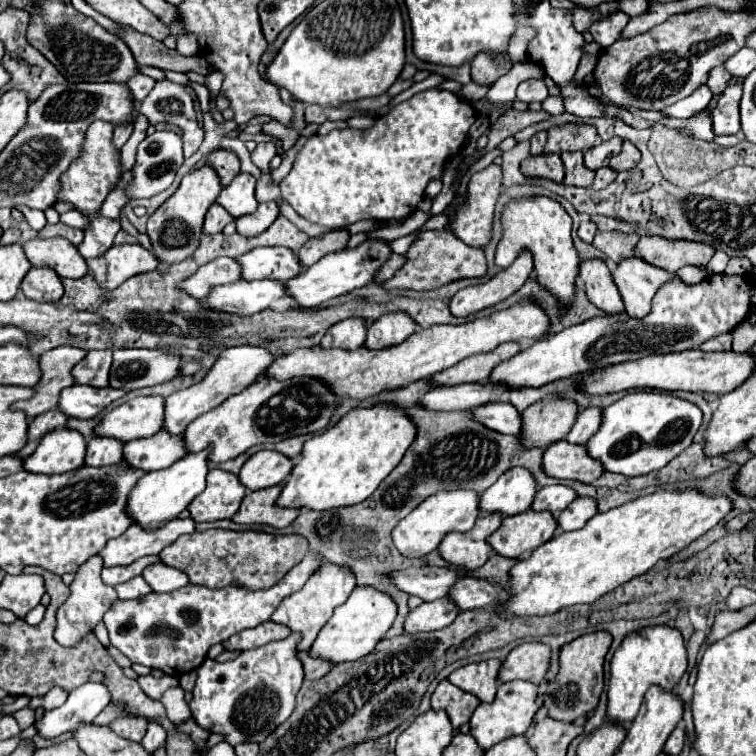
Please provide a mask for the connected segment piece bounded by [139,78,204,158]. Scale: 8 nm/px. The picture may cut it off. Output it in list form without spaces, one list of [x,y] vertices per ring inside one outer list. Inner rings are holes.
[[[167,78],[157,80],[153,90],[141,102],[139,112],[151,126],[157,122],[171,122],[181,128],[185,158],[191,157],[201,146],[204,130],[197,124],[193,98],[181,84],[173,84]]]

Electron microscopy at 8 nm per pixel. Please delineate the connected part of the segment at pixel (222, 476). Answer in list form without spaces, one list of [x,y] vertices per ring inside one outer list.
[[[211,468],[205,490],[193,498],[187,506],[195,522],[213,522],[231,518],[245,496],[245,488],[239,478],[221,468]]]

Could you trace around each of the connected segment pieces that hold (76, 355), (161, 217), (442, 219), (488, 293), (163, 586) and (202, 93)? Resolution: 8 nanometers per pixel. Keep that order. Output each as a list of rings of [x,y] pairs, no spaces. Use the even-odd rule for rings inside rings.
[[[59,346],[55,350],[45,352],[39,358],[43,376],[41,376],[39,384],[35,386],[35,396],[29,400],[23,400],[23,402],[15,402],[11,408],[27,412],[29,418],[35,418],[43,412],[57,408],[61,390],[75,384],[75,380],[71,376],[73,366],[77,362],[81,362],[85,356],[87,356],[85,350],[73,348],[73,346]]]
[[[205,164],[205,166],[185,174],[179,188],[175,190],[175,194],[167,202],[163,202],[155,210],[155,214],[149,216],[147,234],[153,242],[153,254],[161,262],[167,262],[167,264],[181,262],[189,254],[195,252],[195,248],[199,246],[199,238],[201,238],[203,218],[205,218],[209,206],[215,202],[215,198],[219,196],[221,190],[223,190],[223,186],[221,186],[221,180],[219,180],[217,172],[209,164]]]
[[[437,214],[437,216],[429,218],[429,220],[421,226],[421,230],[419,230],[419,232],[423,232],[423,230],[435,230],[435,228],[447,228],[447,222],[449,222],[449,220],[451,220],[451,216]]]
[[[521,252],[521,256],[513,262],[513,266],[501,270],[489,282],[469,286],[457,292],[449,302],[449,310],[453,316],[465,318],[485,308],[491,308],[509,298],[511,294],[515,294],[525,284],[531,272],[533,272],[533,258],[529,252]]]
[[[151,564],[143,570],[143,578],[155,592],[171,592],[187,584],[187,576],[181,570],[169,568],[165,564]]]
[[[190,81],[189,86],[195,91],[197,97],[200,101],[201,110],[203,114],[209,110],[209,91],[208,89],[201,84]]]

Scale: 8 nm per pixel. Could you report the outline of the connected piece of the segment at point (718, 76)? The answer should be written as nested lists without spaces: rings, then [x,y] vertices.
[[[723,66],[715,68],[715,70],[709,74],[709,82],[707,82],[707,86],[709,86],[709,90],[713,92],[713,100],[711,100],[707,106],[710,115],[715,109],[715,104],[717,104],[719,96],[721,96],[723,90],[727,88],[727,84],[729,84],[731,78],[733,78],[733,76],[731,76]]]

